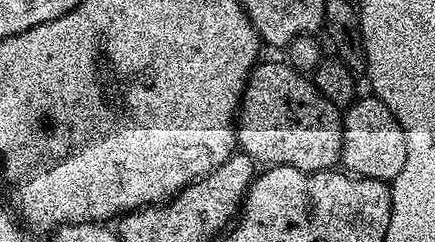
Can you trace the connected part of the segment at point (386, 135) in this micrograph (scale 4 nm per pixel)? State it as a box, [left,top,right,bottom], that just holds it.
[340,94,407,182]

